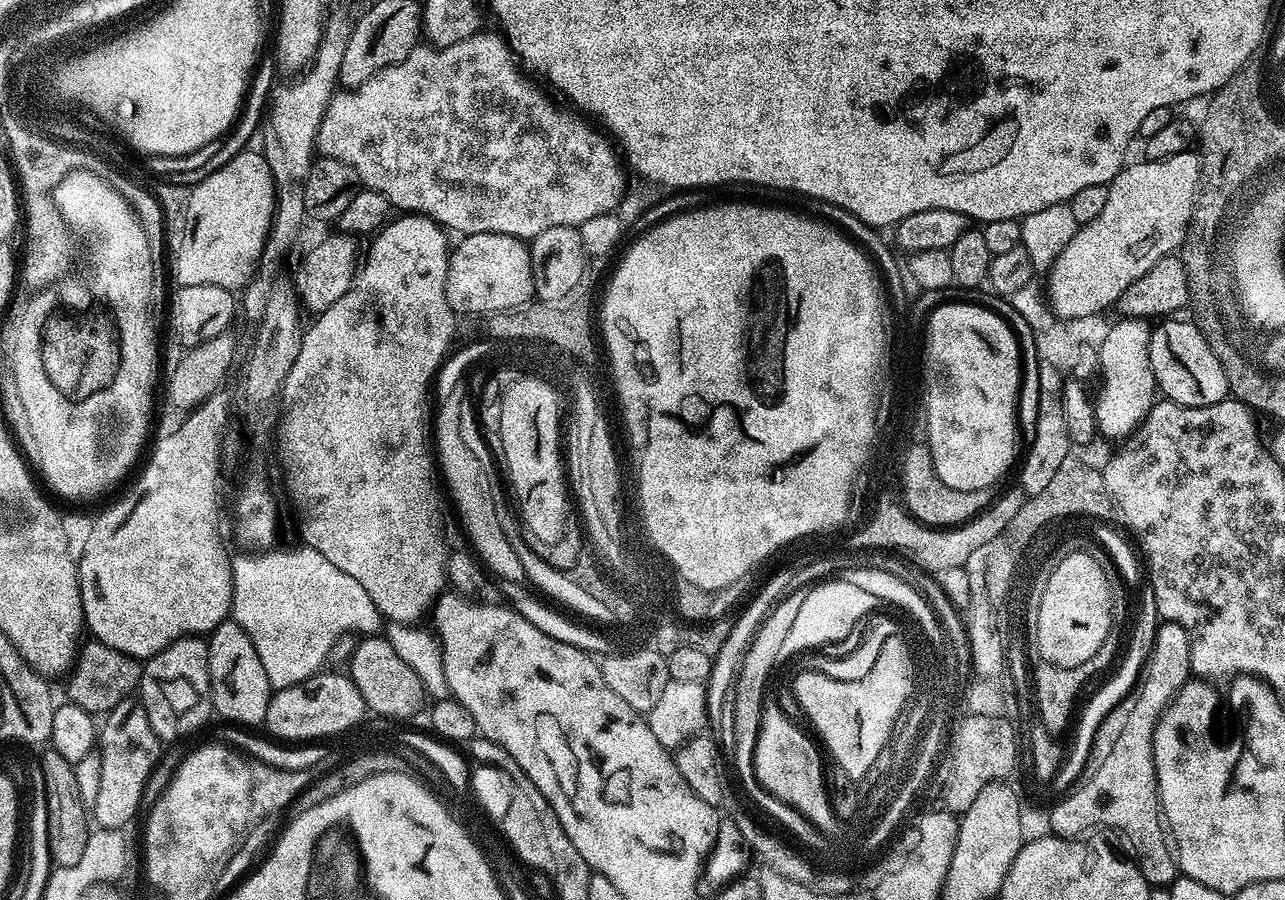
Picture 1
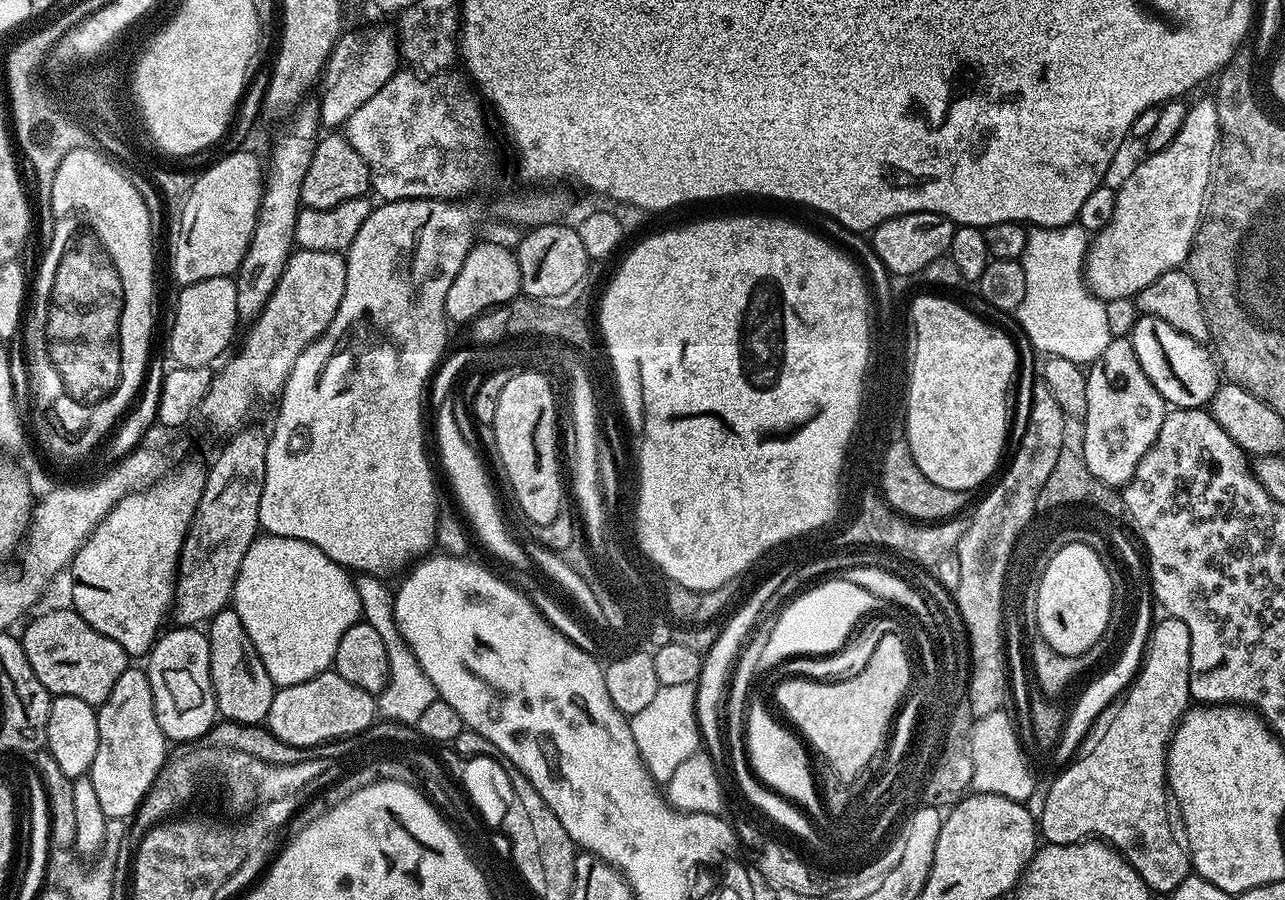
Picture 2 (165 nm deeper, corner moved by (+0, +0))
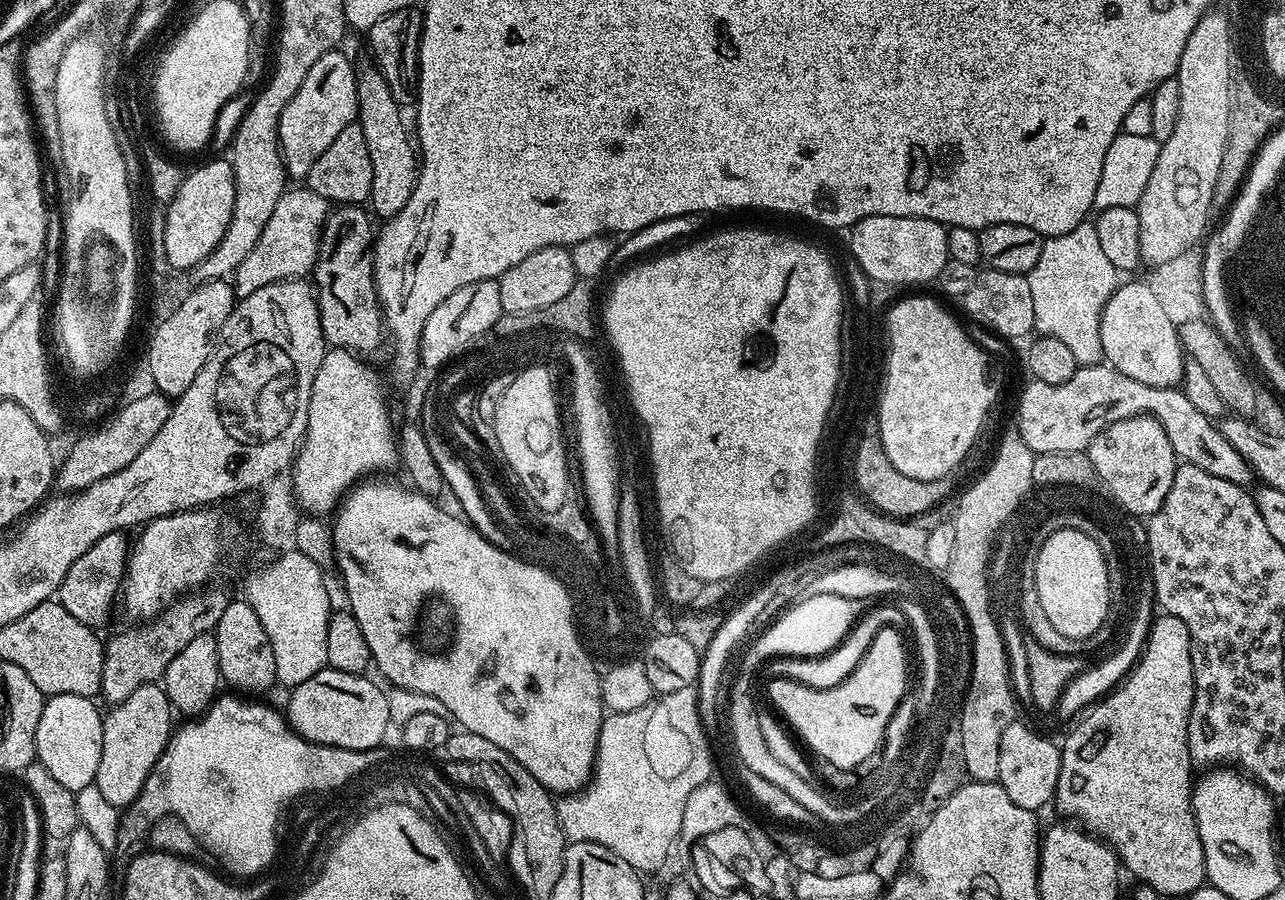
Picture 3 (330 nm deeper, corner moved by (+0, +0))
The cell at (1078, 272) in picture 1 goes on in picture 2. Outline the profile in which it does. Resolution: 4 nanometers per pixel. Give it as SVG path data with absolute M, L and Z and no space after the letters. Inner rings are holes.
M1215 99L1192 100L1182 130L1160 152L1148 154L1126 184L1116 190L1112 220L1091 237L1088 287L1105 302L1134 298L1154 278L1181 267L1200 226L1204 195L1218 156L1220 123Z

